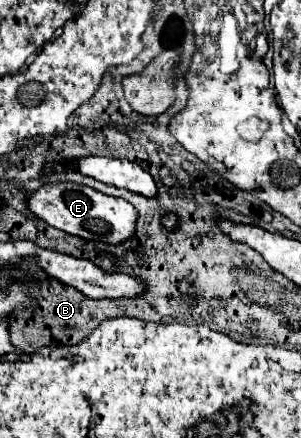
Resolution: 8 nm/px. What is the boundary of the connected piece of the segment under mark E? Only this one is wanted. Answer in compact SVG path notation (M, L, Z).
M61 182L61 184L49 184L41 186L37 192L33 192L27 200L29 210L39 216L43 222L47 222L53 228L59 228L67 234L79 236L87 242L105 242L105 244L121 244L135 236L137 228L137 210L127 200L105 196L89 186L73 184L73 182Z

